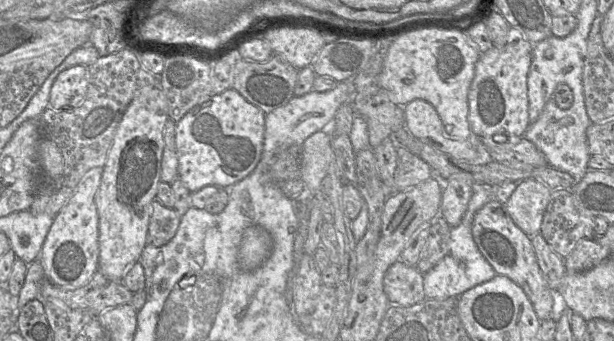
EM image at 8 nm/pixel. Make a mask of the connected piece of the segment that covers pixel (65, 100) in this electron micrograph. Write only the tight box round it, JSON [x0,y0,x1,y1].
[49,65,88,111]

